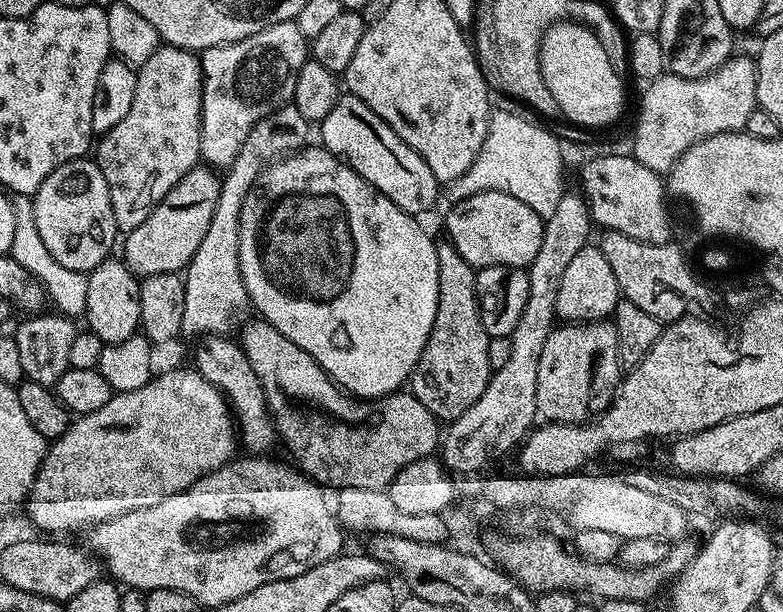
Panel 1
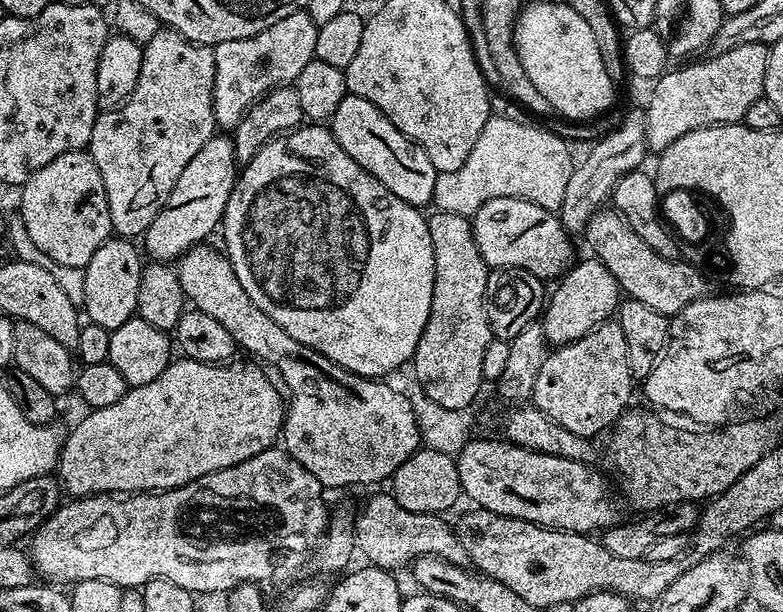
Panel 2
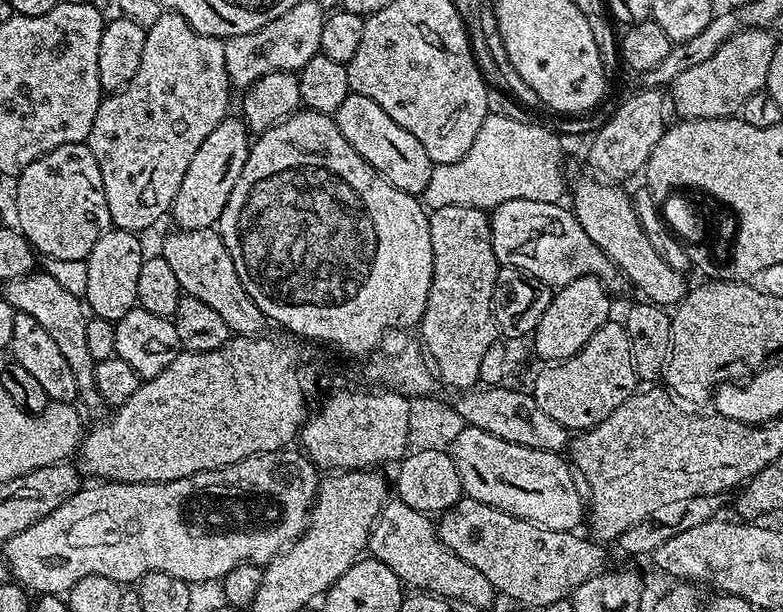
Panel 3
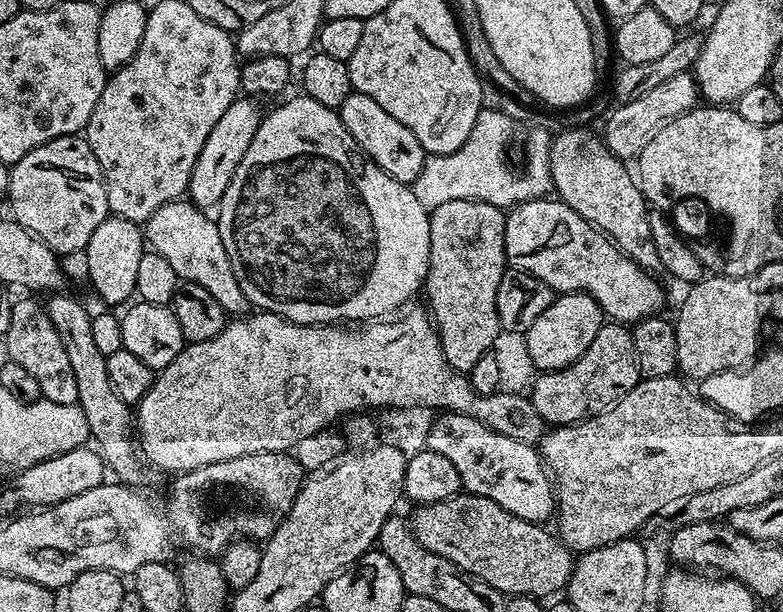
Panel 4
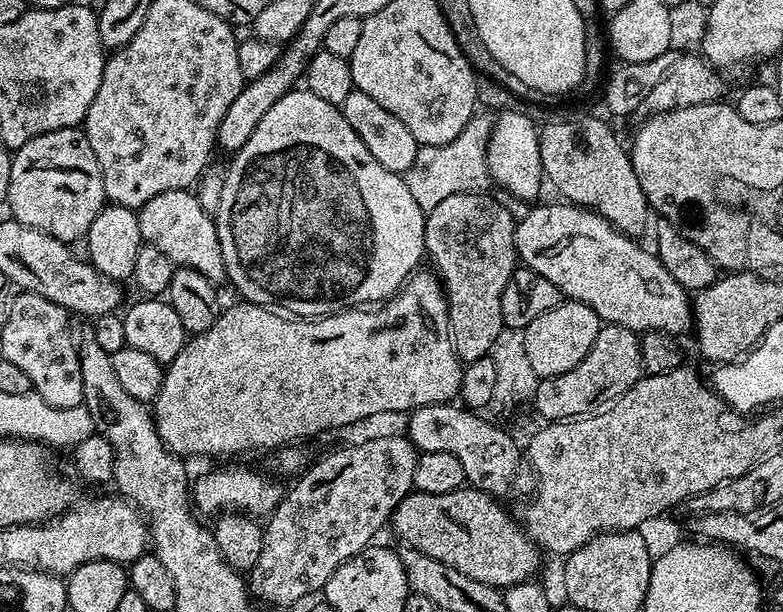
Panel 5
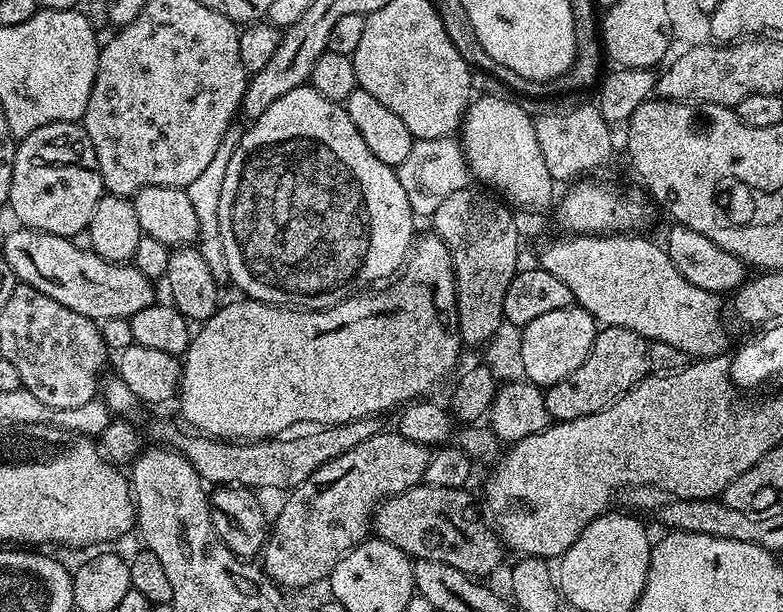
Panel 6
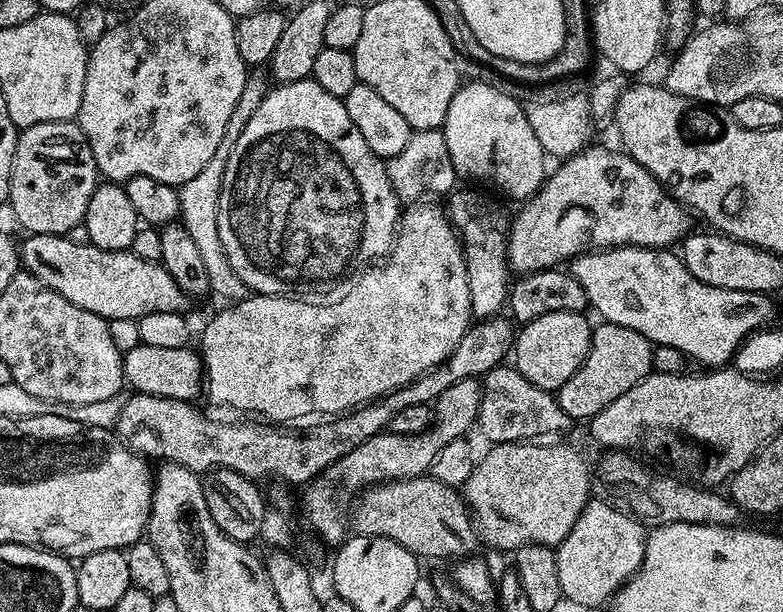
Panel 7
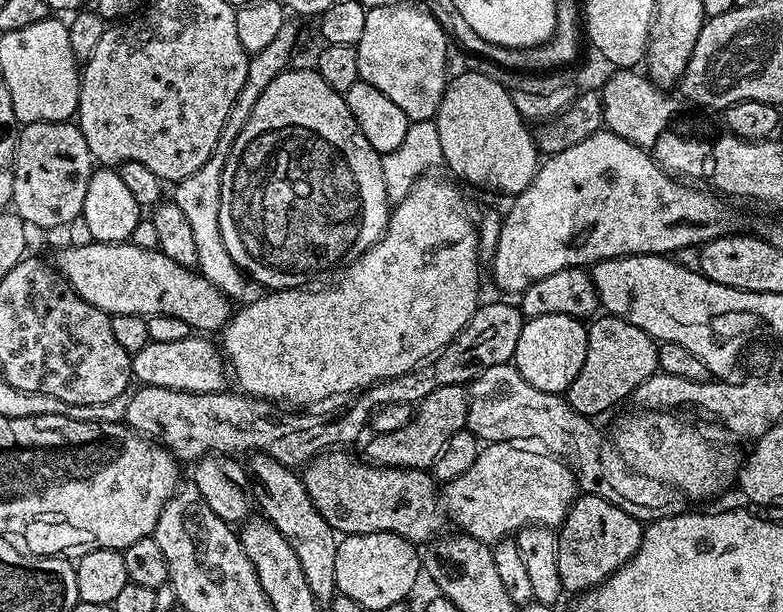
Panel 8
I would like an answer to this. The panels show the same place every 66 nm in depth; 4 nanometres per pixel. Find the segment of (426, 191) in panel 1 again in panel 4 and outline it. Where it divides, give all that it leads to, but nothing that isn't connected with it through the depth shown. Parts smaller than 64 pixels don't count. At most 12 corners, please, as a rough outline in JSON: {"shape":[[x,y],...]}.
{"shape":[[352,91],[338,111],[354,142],[409,186],[422,142],[374,98]]}

